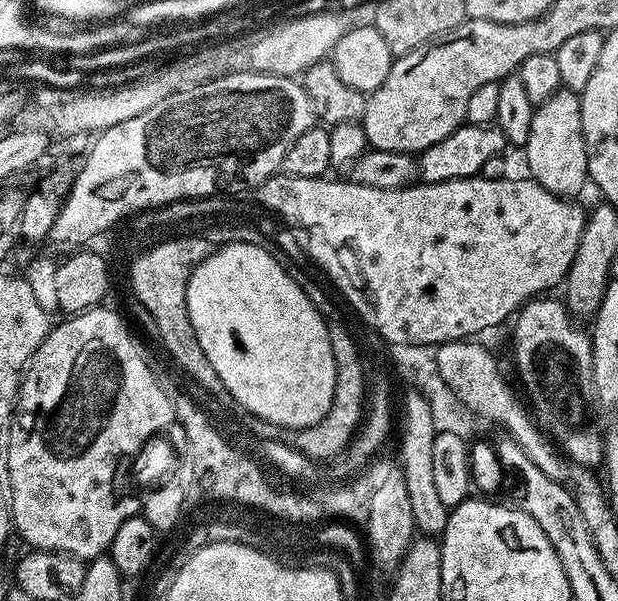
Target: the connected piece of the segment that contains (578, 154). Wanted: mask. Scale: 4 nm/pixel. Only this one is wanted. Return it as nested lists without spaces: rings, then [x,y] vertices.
[[[560,87],[545,102],[537,105],[533,114],[533,126],[529,142],[525,145],[527,168],[530,179],[549,190],[555,196],[564,198],[578,197],[583,183],[588,183],[587,147],[581,126],[580,93],[567,87]]]

